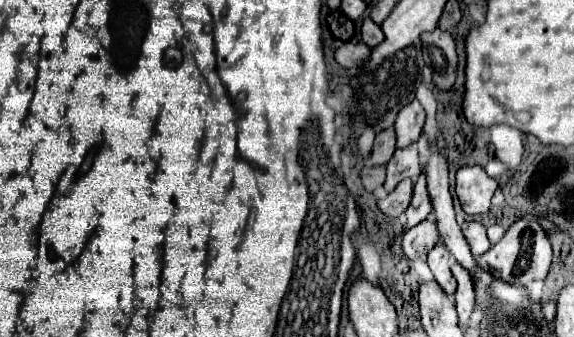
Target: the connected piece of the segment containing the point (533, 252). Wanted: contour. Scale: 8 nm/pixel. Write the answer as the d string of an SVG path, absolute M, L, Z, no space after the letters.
M533 219L515 221L499 243L495 243L487 253L477 257L477 263L483 269L491 269L497 277L511 285L525 285L533 279L545 279L551 265L551 243L541 225Z

